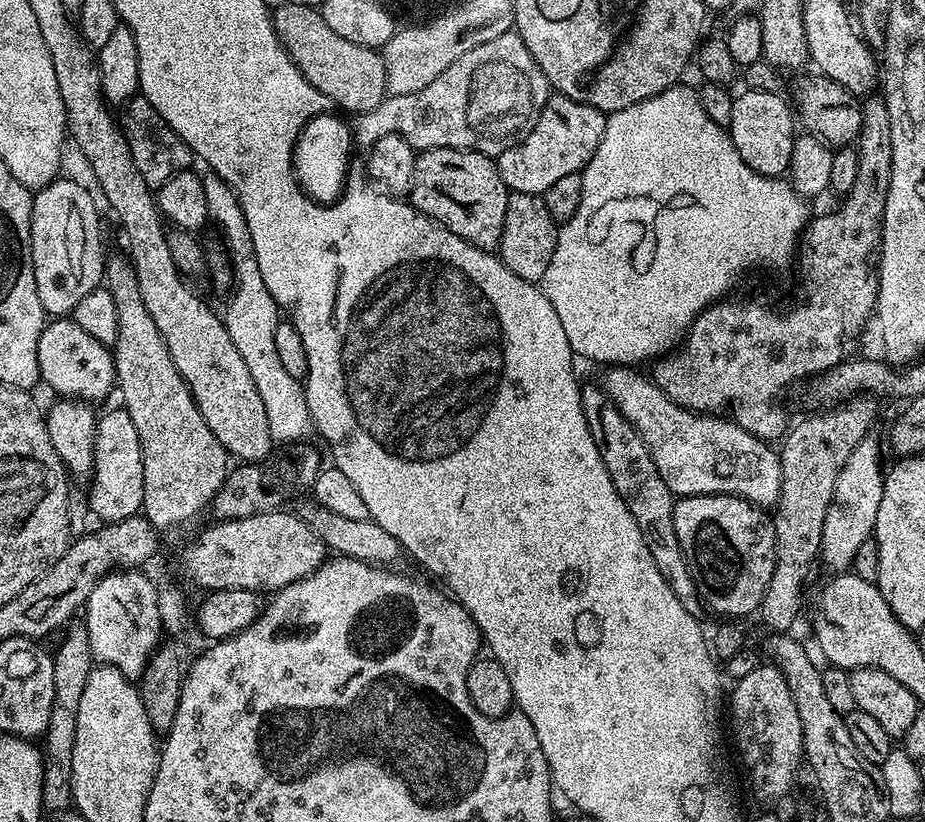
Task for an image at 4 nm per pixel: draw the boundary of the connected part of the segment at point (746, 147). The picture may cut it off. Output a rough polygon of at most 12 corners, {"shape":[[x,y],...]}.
{"shape":[[780,92],[733,99],[726,126],[746,166],[787,173],[798,135]]}

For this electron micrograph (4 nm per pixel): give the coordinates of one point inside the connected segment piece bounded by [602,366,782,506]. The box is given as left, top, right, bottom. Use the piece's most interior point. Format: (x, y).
(697, 454)

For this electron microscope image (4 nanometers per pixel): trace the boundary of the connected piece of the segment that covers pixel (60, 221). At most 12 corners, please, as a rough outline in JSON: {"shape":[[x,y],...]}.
{"shape":[[52,180],[33,195],[34,286],[52,318],[101,287],[97,197]]}

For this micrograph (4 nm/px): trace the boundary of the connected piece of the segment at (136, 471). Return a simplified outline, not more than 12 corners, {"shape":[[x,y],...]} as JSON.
{"shape":[[122,406],[96,421],[88,504],[113,524],[144,507],[142,450]]}

